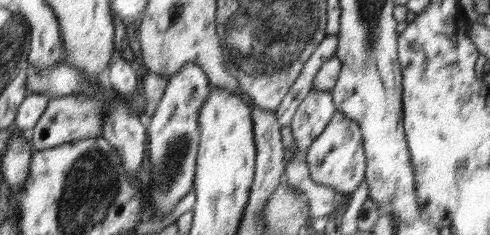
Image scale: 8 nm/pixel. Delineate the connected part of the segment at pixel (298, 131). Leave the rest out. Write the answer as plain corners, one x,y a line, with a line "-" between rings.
313,88
303,99
289,124
299,157
305,156
310,144
323,132
335,111
330,90

